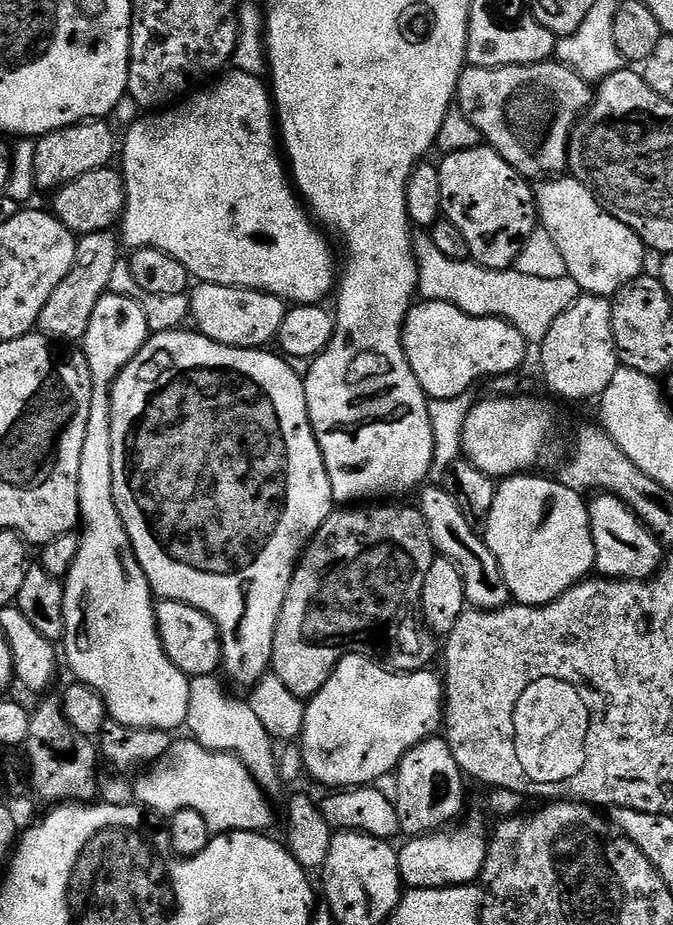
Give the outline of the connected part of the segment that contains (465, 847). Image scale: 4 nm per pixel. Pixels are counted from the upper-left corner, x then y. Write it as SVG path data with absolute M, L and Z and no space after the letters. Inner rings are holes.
M472 820L465 828L452 828L433 832L427 836L418 836L407 841L400 853L400 878L409 889L413 888L457 888L463 884L475 885L480 878L480 871L484 869L486 854L488 853L489 837L484 836L484 828L478 821Z

